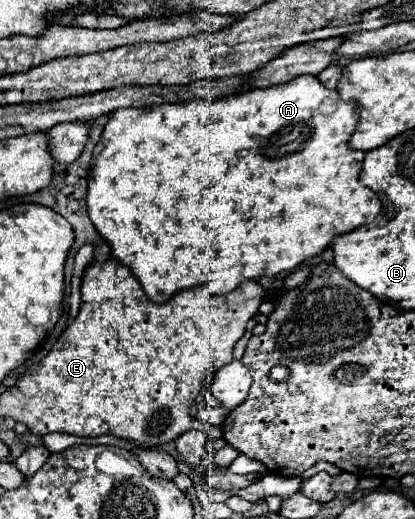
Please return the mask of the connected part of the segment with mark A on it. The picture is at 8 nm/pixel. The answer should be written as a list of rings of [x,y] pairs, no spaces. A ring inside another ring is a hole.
[[[300,75],[284,85],[236,93],[236,97],[224,97],[224,101],[184,101],[184,105],[152,105],[152,109],[118,109],[110,115],[102,139],[94,147],[86,197],[90,219],[98,233],[108,241],[114,259],[130,267],[152,301],[164,303],[174,293],[202,283],[211,283],[211,295],[226,295],[248,279],[292,271],[302,261],[322,253],[336,235],[354,231],[376,219],[382,203],[376,193],[364,187],[358,179],[364,151],[354,151],[348,147],[356,123],[356,107],[340,99],[338,91],[320,85],[318,77],[308,75]]]

